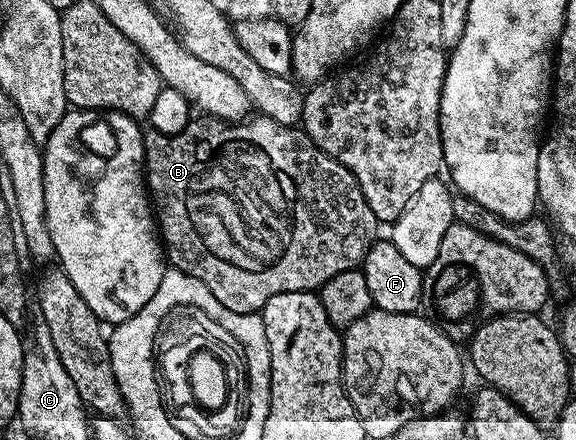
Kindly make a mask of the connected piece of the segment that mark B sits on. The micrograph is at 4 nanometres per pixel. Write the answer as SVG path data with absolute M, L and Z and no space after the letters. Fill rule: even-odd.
M260 114L240 122L197 119L189 123L178 136L164 136L162 132L152 130L144 133L145 178L165 255L172 267L184 269L187 266L189 275L202 280L211 290L211 294L215 294L215 298L219 298L219 302L227 306L227 310L260 313L265 303L275 298L275 294L319 290L328 280L335 278L335 274L343 274L352 268L360 269L364 265L370 244L378 239L379 221L375 214L371 214L371 206L367 206L367 198L363 198L363 190L351 170L347 170L335 158L319 150L304 130L291 124L280 124Z

